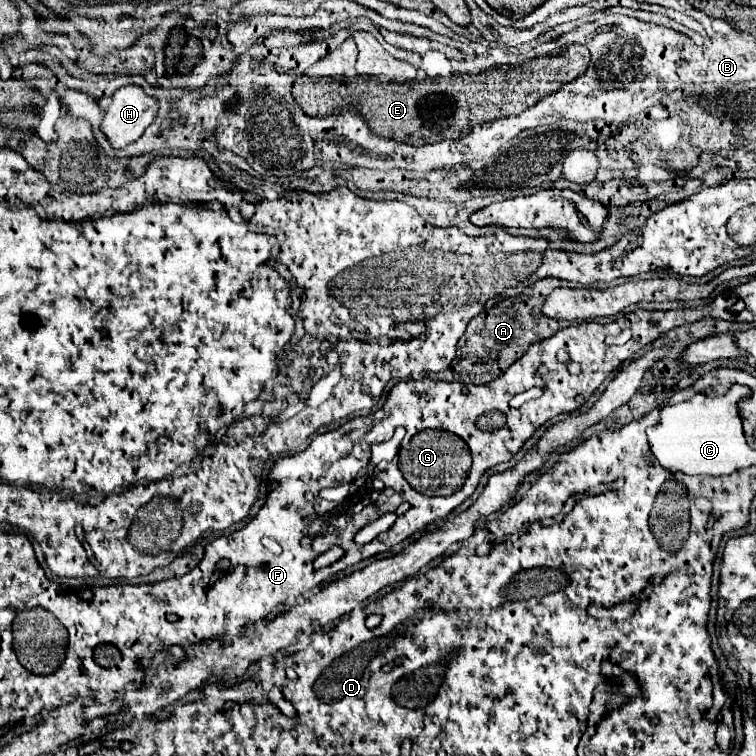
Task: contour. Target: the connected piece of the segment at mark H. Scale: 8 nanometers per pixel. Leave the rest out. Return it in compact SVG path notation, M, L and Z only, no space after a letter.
M128 84L114 92L100 128L114 148L124 148L144 134L156 118L156 110L156 98L148 96L142 86Z

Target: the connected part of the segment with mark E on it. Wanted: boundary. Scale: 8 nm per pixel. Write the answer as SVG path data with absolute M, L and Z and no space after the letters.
M570 44L552 56L532 58L528 62L522 62L520 66L496 66L480 74L464 74L458 78L434 78L434 80L422 80L422 82L380 82L374 76L354 76L350 80L338 80L330 76L320 78L320 76L302 74L296 78L292 94L294 94L294 100L302 106L302 110L310 116L326 116L330 112L344 110L348 104L354 104L360 110L360 114L366 118L372 132L384 138L394 138L398 142L422 146L422 144L432 144L432 142L440 142L448 138L466 136L476 124L482 124L486 120L520 114L522 110L542 100L544 96L560 90L564 82L570 82L582 76L588 68L588 62L590 62L588 48L582 44Z

